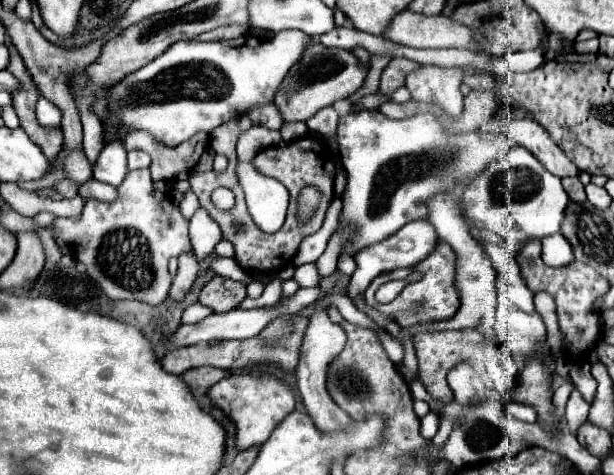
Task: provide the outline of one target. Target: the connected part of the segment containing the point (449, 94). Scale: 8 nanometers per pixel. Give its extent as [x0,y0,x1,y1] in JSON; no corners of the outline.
[406,66,474,118]

